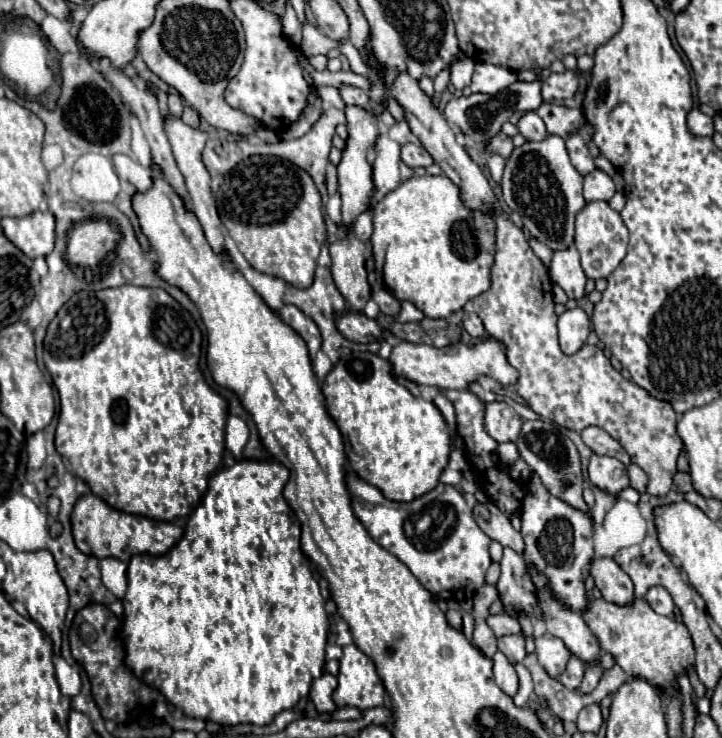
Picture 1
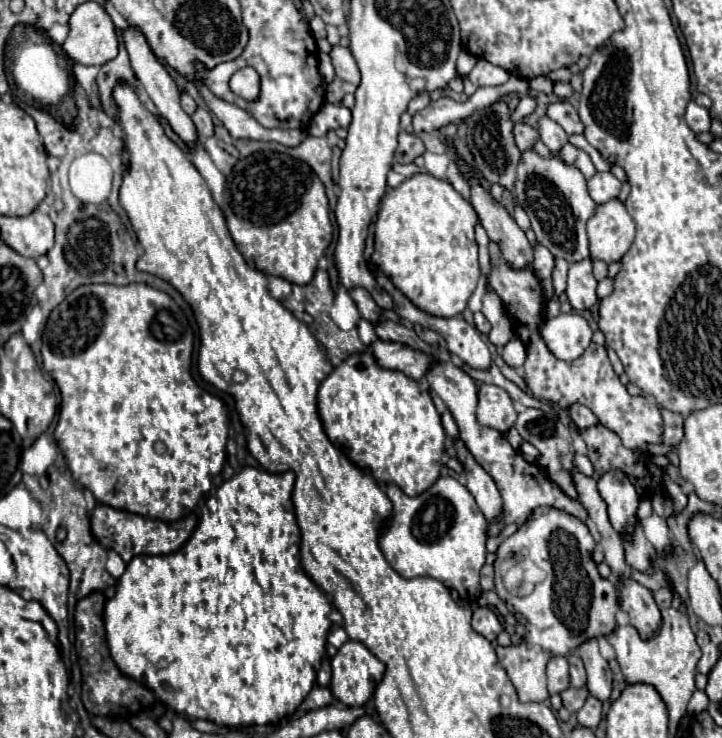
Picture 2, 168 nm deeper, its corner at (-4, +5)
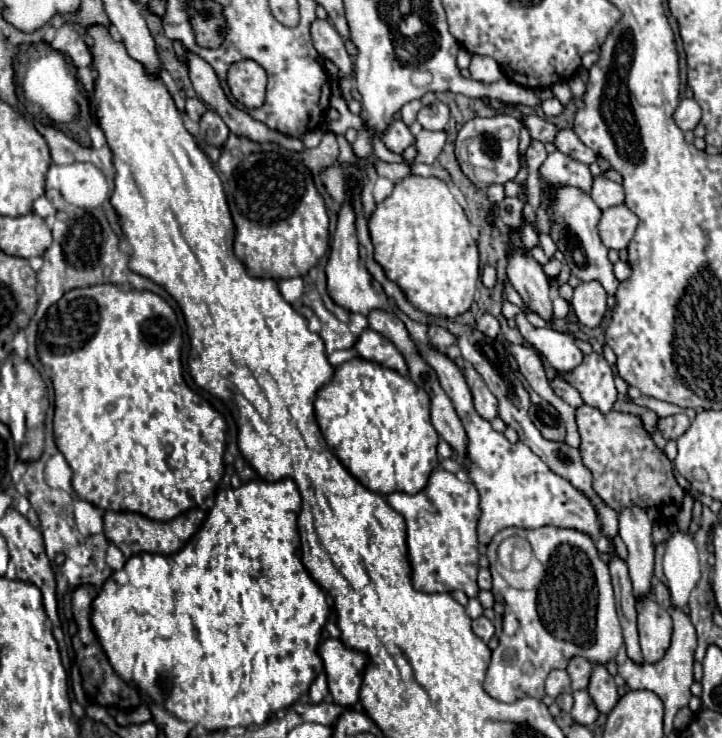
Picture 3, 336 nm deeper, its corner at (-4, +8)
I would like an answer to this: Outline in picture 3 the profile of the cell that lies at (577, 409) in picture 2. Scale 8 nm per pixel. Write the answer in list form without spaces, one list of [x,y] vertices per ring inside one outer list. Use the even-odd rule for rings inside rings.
[[[557,376],[553,382],[549,382],[549,384],[551,384],[551,388],[555,390],[555,394],[557,394],[561,400],[565,400],[571,408],[583,406],[583,400],[581,400],[579,392],[577,392],[573,386],[569,386],[567,382],[563,382],[559,376]]]

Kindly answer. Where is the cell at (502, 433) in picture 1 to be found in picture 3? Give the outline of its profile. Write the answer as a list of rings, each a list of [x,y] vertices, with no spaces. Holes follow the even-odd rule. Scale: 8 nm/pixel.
[[[465,368],[465,378],[467,378],[467,384],[471,388],[473,404],[475,404],[475,410],[479,412],[479,416],[485,418],[485,420],[489,420],[489,422],[493,418],[497,418],[499,416],[499,402],[491,394],[491,390],[487,388],[487,384],[479,376],[479,372],[475,372],[473,368]]]

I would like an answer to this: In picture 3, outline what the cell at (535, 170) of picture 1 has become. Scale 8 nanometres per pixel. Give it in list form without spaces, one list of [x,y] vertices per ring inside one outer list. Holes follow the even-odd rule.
[[[557,186],[557,188],[543,188],[543,192],[551,194],[551,200],[545,204],[549,222],[551,222],[549,236],[553,238],[557,250],[563,252],[571,272],[579,280],[599,280],[601,286],[607,290],[607,294],[615,294],[619,280],[613,276],[613,264],[607,258],[607,248],[601,244],[597,234],[597,222],[601,216],[599,206],[591,200],[587,192],[579,188]]]

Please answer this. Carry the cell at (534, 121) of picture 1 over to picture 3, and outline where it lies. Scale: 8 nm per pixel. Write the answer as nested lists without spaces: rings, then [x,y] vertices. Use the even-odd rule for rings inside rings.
[[[561,128],[561,130],[557,132],[557,136],[555,136],[555,146],[557,146],[557,150],[561,150],[563,154],[567,154],[567,156],[579,160],[579,162],[585,162],[585,164],[593,164],[593,162],[597,160],[597,154],[595,154],[591,148],[587,148],[587,146],[575,136],[575,132],[569,130],[569,128]]]

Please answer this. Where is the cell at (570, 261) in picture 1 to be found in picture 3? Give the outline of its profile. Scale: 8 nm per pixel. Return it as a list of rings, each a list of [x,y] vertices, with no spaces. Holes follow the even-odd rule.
[[[597,280],[579,282],[579,286],[573,290],[573,308],[579,318],[579,322],[587,324],[589,328],[595,328],[601,324],[603,314],[607,310],[607,292]]]

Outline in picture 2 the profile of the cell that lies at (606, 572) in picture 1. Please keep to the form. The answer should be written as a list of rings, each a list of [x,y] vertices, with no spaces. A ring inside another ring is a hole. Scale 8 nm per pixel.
[[[625,579],[619,585],[619,593],[621,609],[629,613],[631,625],[639,631],[639,635],[655,635],[655,631],[659,629],[661,611],[651,591],[633,579]]]

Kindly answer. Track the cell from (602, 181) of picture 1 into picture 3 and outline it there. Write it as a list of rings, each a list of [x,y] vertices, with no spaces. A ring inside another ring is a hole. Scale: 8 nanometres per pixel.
[[[603,174],[593,178],[593,188],[591,188],[591,198],[601,210],[607,210],[611,206],[623,204],[623,186],[605,178]]]

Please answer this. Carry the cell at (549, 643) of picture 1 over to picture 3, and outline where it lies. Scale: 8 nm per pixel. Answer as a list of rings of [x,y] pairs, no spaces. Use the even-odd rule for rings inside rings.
[[[551,670],[545,680],[545,692],[553,698],[561,692],[571,692],[571,680],[567,670]]]

